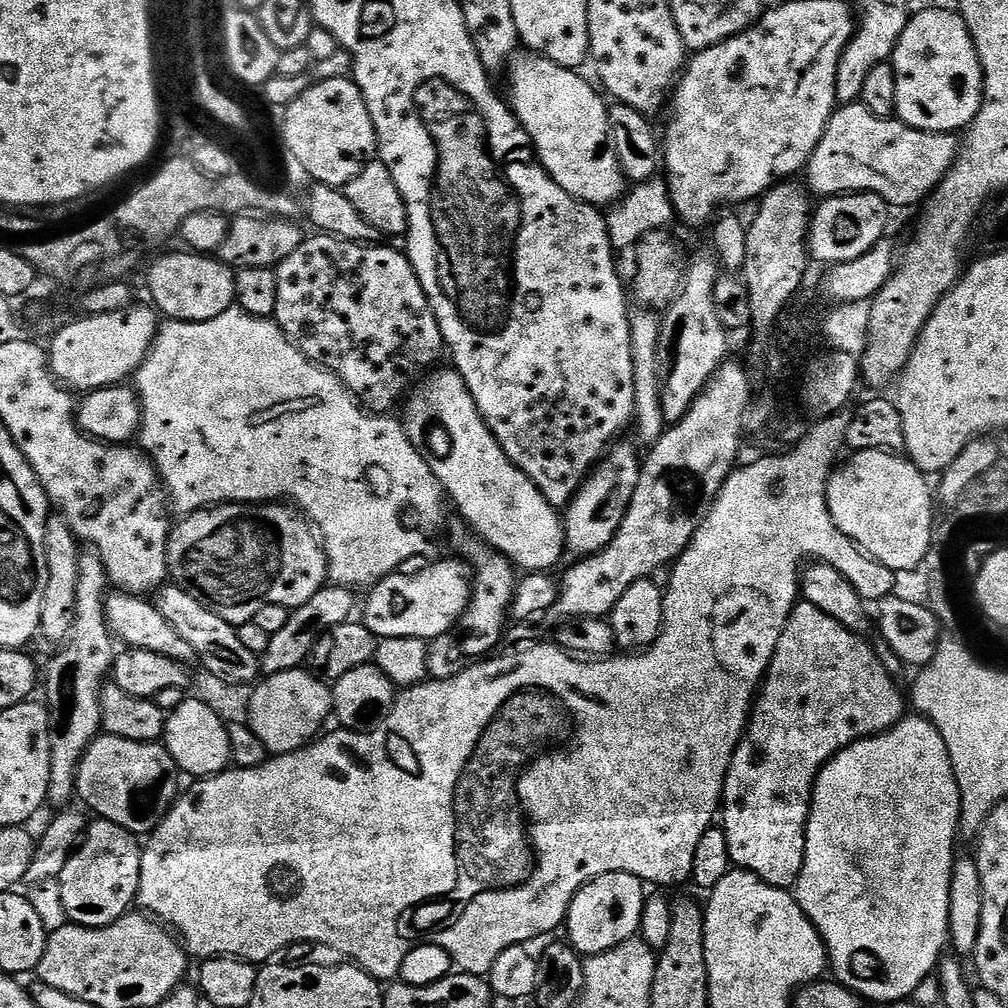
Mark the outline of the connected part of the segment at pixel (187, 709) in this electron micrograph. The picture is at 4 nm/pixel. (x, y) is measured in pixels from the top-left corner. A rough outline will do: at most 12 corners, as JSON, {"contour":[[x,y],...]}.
{"contour":[[197,698],[167,713],[162,743],[192,778],[232,759],[228,724]]}

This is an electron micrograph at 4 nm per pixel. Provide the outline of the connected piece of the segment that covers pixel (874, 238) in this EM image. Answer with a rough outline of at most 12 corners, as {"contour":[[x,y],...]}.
{"contour":[[877,192],[821,199],[808,226],[815,263],[862,258],[885,239]]}

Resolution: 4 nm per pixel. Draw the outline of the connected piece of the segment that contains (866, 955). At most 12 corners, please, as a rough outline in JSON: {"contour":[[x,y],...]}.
{"contour":[[905,715],[816,775],[794,895],[907,1001],[946,952],[960,791]]}

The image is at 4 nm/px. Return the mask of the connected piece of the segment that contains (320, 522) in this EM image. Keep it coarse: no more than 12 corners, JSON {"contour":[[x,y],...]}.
{"contour":[[269,317],[165,319],[134,373],[171,507],[291,502],[353,590],[445,493]]}

